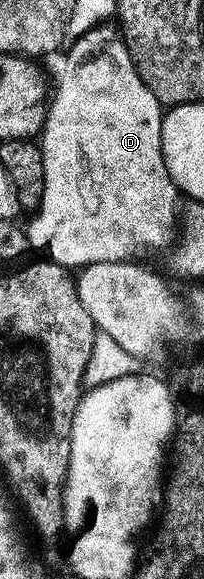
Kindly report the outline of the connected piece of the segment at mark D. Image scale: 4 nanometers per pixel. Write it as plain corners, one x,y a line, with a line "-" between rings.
101,26
91,30
73,43
74,48
66,58
66,66
60,72
58,86
56,82
55,94
47,111
46,126
40,135
40,149
44,156
45,192
37,213
31,217
33,220
28,228
26,227
26,235
32,250
40,254
44,252
43,255
49,261
69,270
83,270
102,263
137,261
150,252
166,249
173,240
175,243
178,234
175,226
177,222
179,225
182,212
182,193
171,178
163,152
165,109
153,95
152,90
141,80
125,42
118,39
115,31
113,33
108,28

